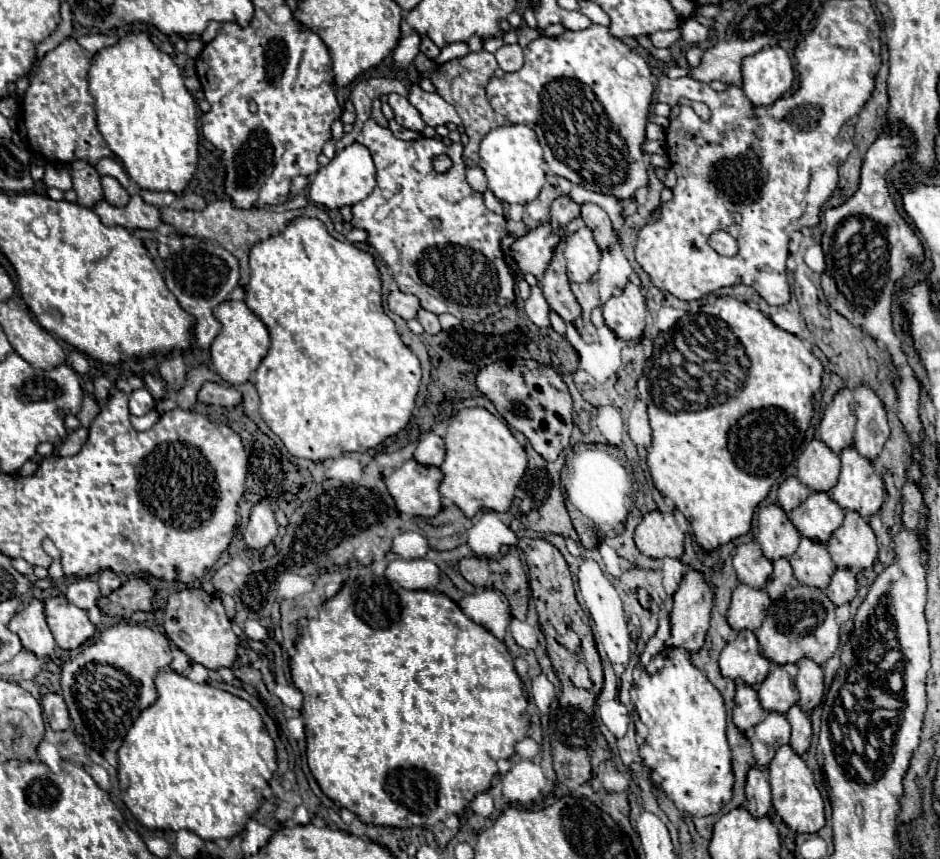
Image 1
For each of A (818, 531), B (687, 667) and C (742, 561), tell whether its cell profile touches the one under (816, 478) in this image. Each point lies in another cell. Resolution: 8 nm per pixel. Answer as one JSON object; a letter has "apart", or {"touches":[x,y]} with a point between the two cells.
{"A":{"touches":[820,490]},"B":"apart","C":"apart"}

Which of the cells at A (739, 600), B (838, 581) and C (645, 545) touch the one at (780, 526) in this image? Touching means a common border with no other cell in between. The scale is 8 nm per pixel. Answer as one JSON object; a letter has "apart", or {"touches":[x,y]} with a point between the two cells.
{"A":"apart","B":"apart","C":"apart"}

